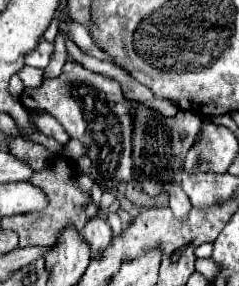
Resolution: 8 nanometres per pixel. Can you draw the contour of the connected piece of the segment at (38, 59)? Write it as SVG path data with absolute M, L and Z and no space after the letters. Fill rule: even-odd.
M42 37L39 41L39 47L27 57L27 65L33 65L33 67L39 69L45 69L45 67L49 65L51 53L53 53L53 45Z

